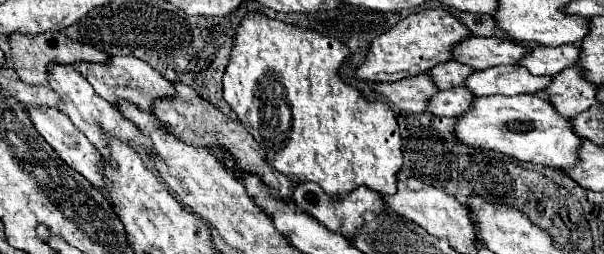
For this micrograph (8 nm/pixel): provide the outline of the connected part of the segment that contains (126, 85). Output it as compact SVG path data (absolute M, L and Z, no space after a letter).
M111 57L107 65L77 63L73 67L83 73L93 85L95 93L107 99L113 107L117 107L119 99L127 99L129 103L137 103L137 107L143 107L143 111L151 111L151 99L159 99L159 95L171 95L171 83L163 79L153 67L135 57Z

